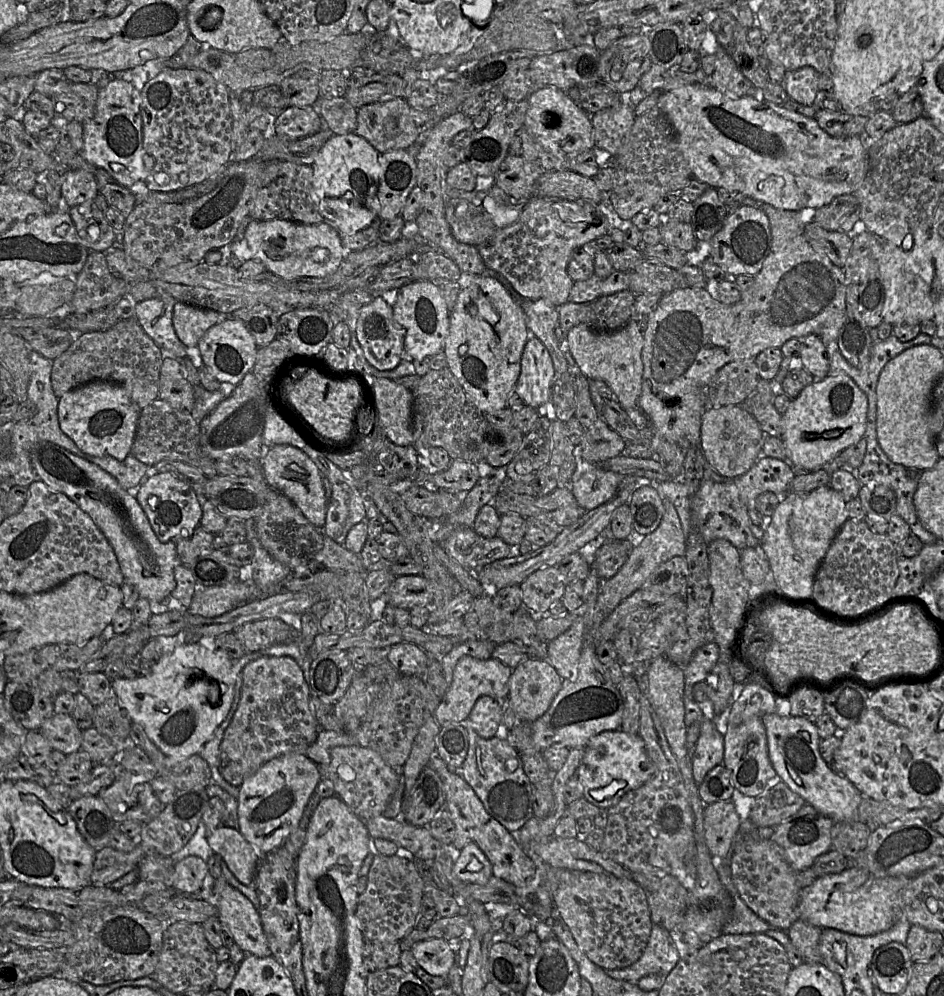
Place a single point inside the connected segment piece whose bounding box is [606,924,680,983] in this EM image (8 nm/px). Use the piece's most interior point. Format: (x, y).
(660, 956)

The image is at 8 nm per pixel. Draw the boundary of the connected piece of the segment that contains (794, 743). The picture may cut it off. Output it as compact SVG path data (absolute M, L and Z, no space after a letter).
M777 713L762 717L767 736L769 760L778 779L799 794L807 804L834 822L858 821L857 812L863 798L860 791L845 777L834 772L819 752L819 737L814 723L806 718L780 716Z

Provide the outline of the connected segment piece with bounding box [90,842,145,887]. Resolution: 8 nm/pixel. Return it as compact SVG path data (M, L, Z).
M137 842L130 852L122 852L110 847L97 850L92 865L90 885L107 887L136 869L144 854L145 851Z

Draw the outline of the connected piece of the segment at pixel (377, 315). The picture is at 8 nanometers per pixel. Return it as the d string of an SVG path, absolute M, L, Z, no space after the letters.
M376 297L361 308L356 335L367 361L376 369L393 370L403 359L405 329L395 321L392 306L383 298Z

